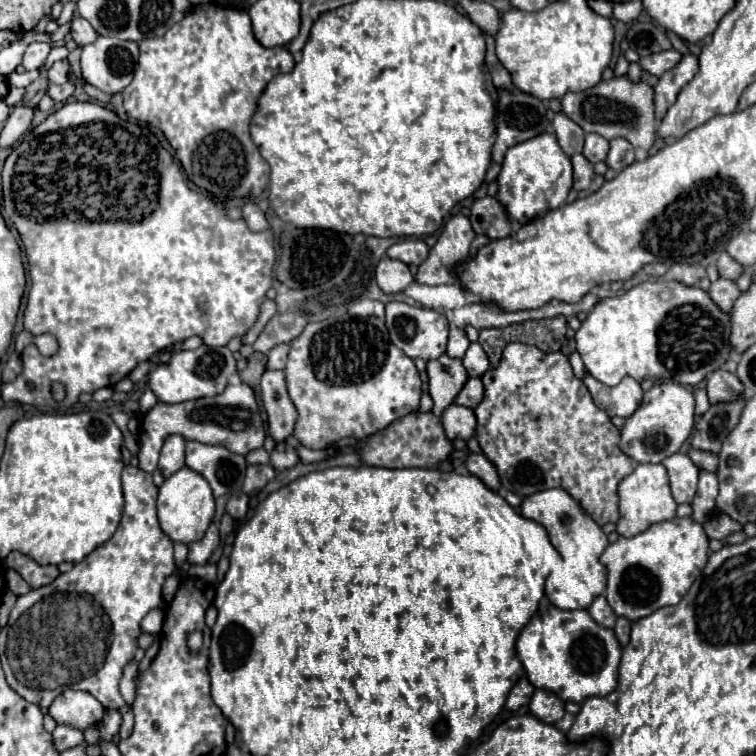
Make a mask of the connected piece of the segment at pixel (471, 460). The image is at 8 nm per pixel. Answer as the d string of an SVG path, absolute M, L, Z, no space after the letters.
M470 454L466 458L466 468L472 476L480 478L486 484L486 488L490 488L494 492L500 490L500 478L496 474L496 468L484 454Z

